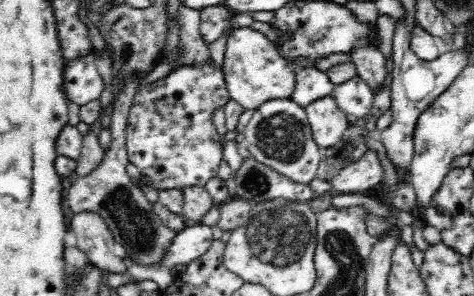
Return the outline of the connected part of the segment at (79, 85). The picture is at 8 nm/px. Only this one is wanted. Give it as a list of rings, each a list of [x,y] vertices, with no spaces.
[[[94,53],[85,59],[75,59],[64,66],[65,96],[69,102],[80,107],[96,99],[106,99],[109,87],[105,85],[102,75],[94,62]]]

